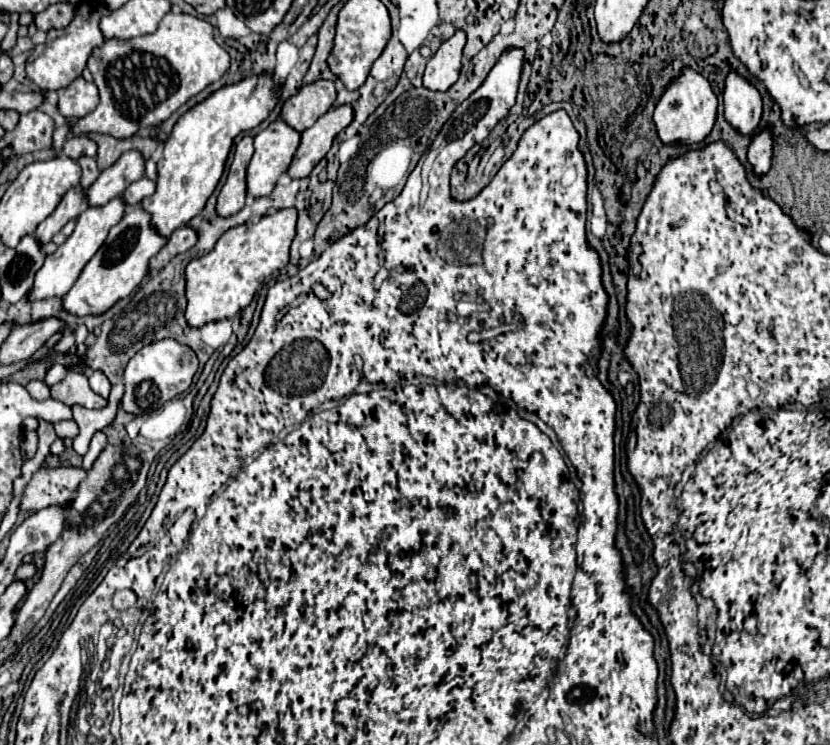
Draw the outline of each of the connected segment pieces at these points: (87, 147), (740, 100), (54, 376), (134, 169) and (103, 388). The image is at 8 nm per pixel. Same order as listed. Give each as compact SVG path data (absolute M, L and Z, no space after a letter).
M71 137L65 141L63 153L71 159L79 159L81 155L87 157L97 157L97 143L87 139L87 137Z
M731 71L725 81L725 119L741 135L755 135L761 127L761 95L741 75Z
M60 364L52 365L45 375L44 382L47 386L52 387L62 381L67 372L68 370Z
M125 151L113 165L101 171L99 179L89 187L87 201L91 207L105 205L109 199L121 195L133 181L145 175L145 159L141 151Z
M93 371L91 375L89 375L89 385L91 385L91 389L97 393L97 395L101 395L101 397L109 397L109 391L111 391L111 383L109 383L109 379L101 373L101 371Z

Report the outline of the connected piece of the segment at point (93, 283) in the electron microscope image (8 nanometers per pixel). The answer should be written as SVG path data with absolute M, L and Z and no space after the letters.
M139 205L131 207L129 213L125 213L125 217L109 231L107 241L85 265L75 285L63 297L63 307L75 313L77 317L83 317L89 313L93 315L105 313L115 301L131 295L137 289L137 285L143 281L143 277L149 271L149 259L167 245L167 239L169 237L163 237L155 231L151 223L151 215L147 215L143 207Z

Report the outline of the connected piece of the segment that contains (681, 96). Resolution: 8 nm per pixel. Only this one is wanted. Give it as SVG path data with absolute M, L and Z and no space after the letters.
M681 75L675 79L655 107L653 121L663 145L693 145L705 141L717 119L717 97L703 75Z

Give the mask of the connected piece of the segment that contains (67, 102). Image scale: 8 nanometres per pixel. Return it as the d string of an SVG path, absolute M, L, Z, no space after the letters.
M77 77L71 85L57 91L59 111L65 117L85 117L99 105L99 91L95 83Z

